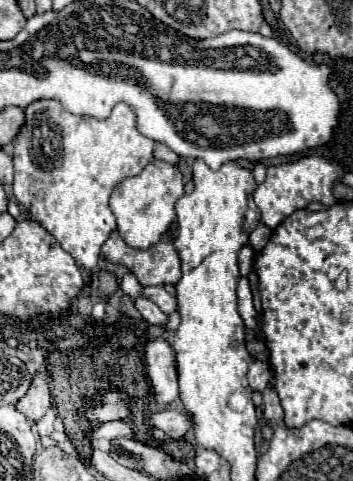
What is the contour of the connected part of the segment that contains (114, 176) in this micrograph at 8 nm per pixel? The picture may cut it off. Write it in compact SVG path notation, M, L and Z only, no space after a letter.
M53 99L35 101L25 109L25 113L27 113L27 121L15 139L13 195L17 203L27 207L27 211L35 221L39 221L51 235L55 235L61 247L73 255L73 259L81 269L93 269L99 261L101 245L109 239L109 235L115 229L115 217L109 209L111 191L123 179L135 177L145 169L145 165L153 159L155 143L137 131L135 115L131 107L127 107L125 103L115 105L111 117L107 117L105 121L97 121L83 115L71 115L61 107L59 101Z

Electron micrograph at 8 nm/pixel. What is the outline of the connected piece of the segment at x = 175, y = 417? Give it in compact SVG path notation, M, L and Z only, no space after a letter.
M171 409L149 413L147 421L155 429L165 431L173 439L181 439L185 435L185 431L191 429L191 419L187 419L187 415L183 415L181 411L171 411Z

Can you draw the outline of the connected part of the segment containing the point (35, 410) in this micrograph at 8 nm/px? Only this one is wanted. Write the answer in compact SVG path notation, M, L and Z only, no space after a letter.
M37 373L27 395L23 399L19 399L19 403L15 403L15 407L31 421L37 423L49 409L51 409L51 393L49 393L49 385L45 383L43 375Z

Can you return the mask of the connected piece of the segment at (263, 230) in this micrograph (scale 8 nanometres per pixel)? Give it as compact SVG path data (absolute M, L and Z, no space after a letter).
M259 223L257 229L255 229L255 231L251 233L251 237L249 237L249 245L251 245L251 247L255 247L255 245L265 245L265 243L269 241L271 233L273 233L273 231L271 231L267 225Z

